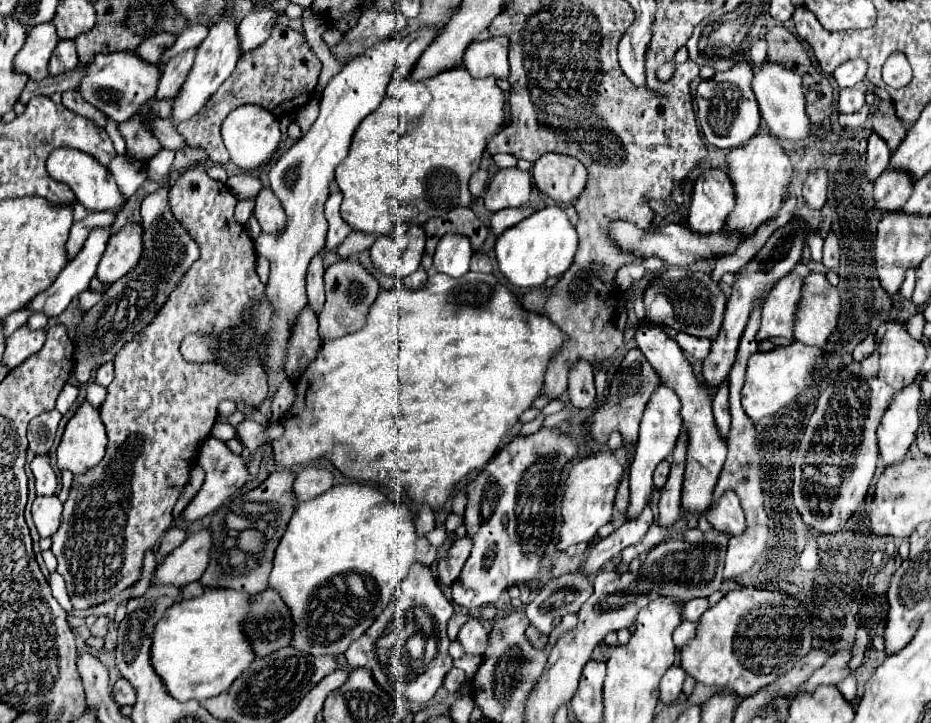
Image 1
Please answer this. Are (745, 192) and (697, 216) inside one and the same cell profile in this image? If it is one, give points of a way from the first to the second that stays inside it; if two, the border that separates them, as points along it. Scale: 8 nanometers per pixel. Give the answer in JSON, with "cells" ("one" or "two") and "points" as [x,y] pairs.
{"cells":"two","points":[[721,232],[721,230],[724,228],[726,217],[734,210],[734,205],[736,204],[733,183],[730,181],[730,176],[727,171]]}

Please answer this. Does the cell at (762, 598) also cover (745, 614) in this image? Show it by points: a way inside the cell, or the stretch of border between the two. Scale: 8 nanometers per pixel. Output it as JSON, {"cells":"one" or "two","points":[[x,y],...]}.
{"cells":"one","points":[[750,604]]}

